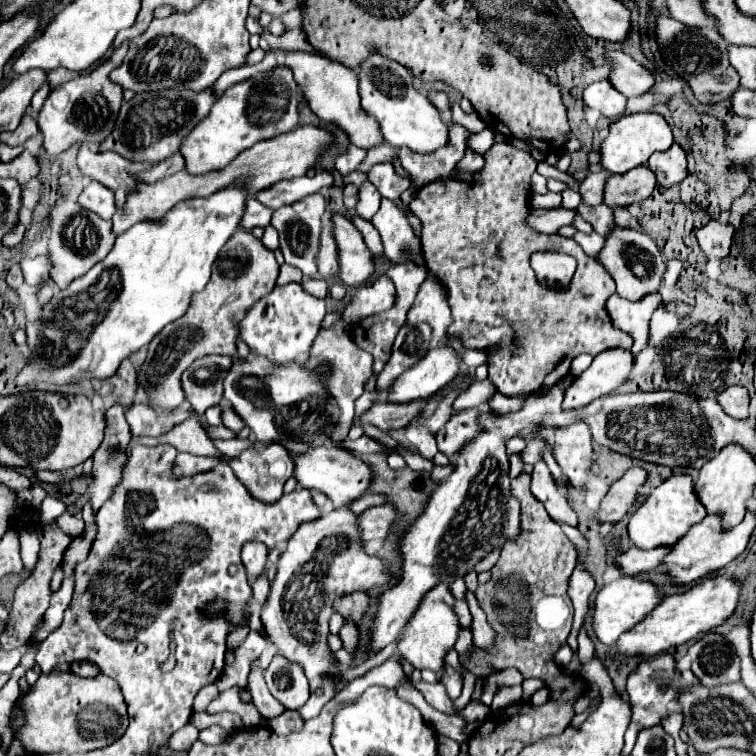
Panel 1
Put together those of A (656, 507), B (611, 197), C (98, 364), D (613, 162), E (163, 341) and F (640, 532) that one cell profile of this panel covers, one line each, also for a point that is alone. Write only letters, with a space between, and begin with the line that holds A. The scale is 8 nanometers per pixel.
A F
B
C
D
E

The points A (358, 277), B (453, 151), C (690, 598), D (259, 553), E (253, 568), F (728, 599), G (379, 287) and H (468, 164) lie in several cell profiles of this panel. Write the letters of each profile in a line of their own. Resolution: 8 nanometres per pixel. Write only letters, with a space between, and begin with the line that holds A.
A
B
C F
D E
G
H

